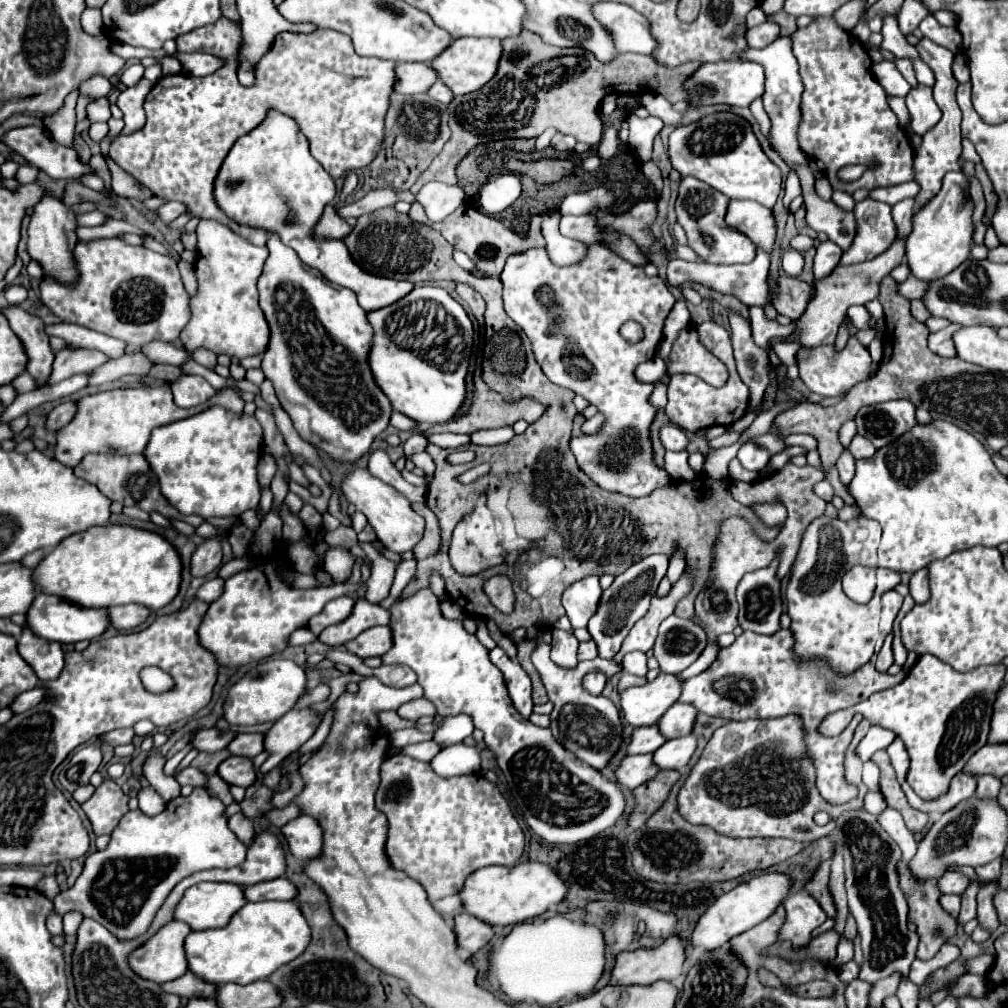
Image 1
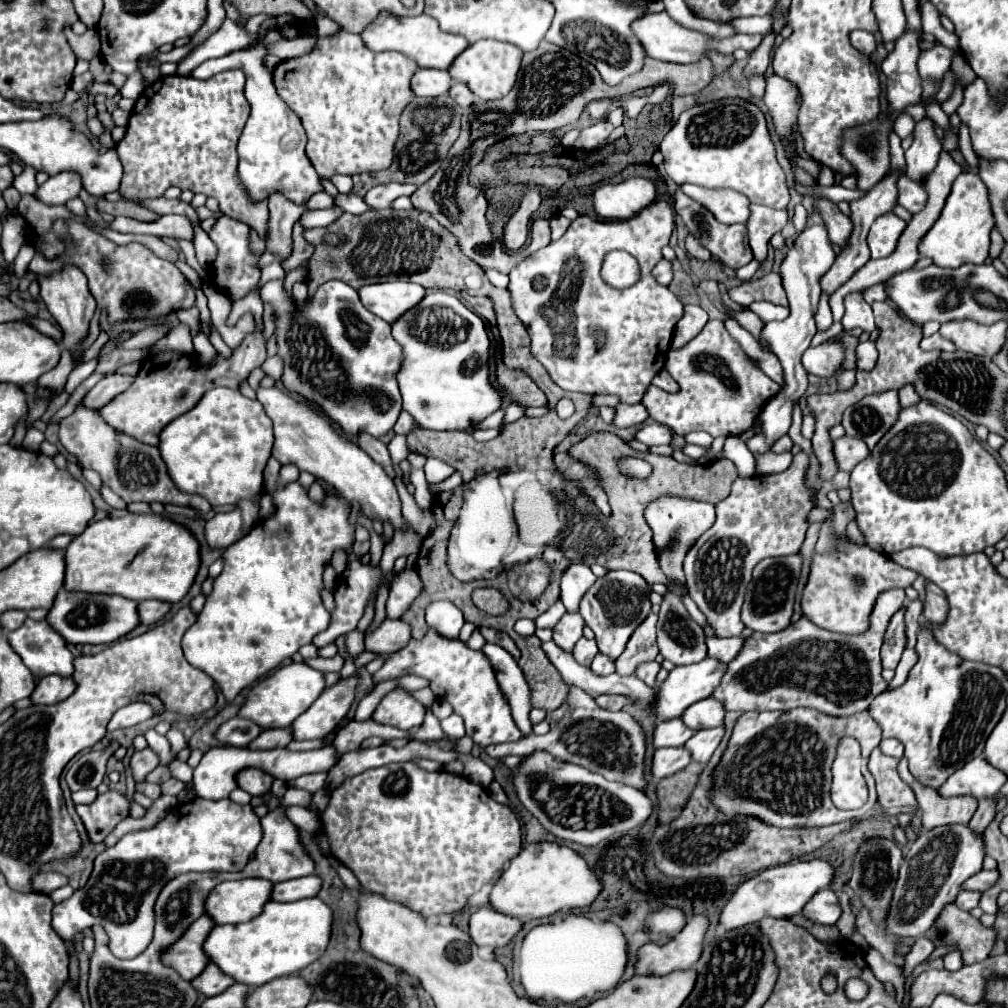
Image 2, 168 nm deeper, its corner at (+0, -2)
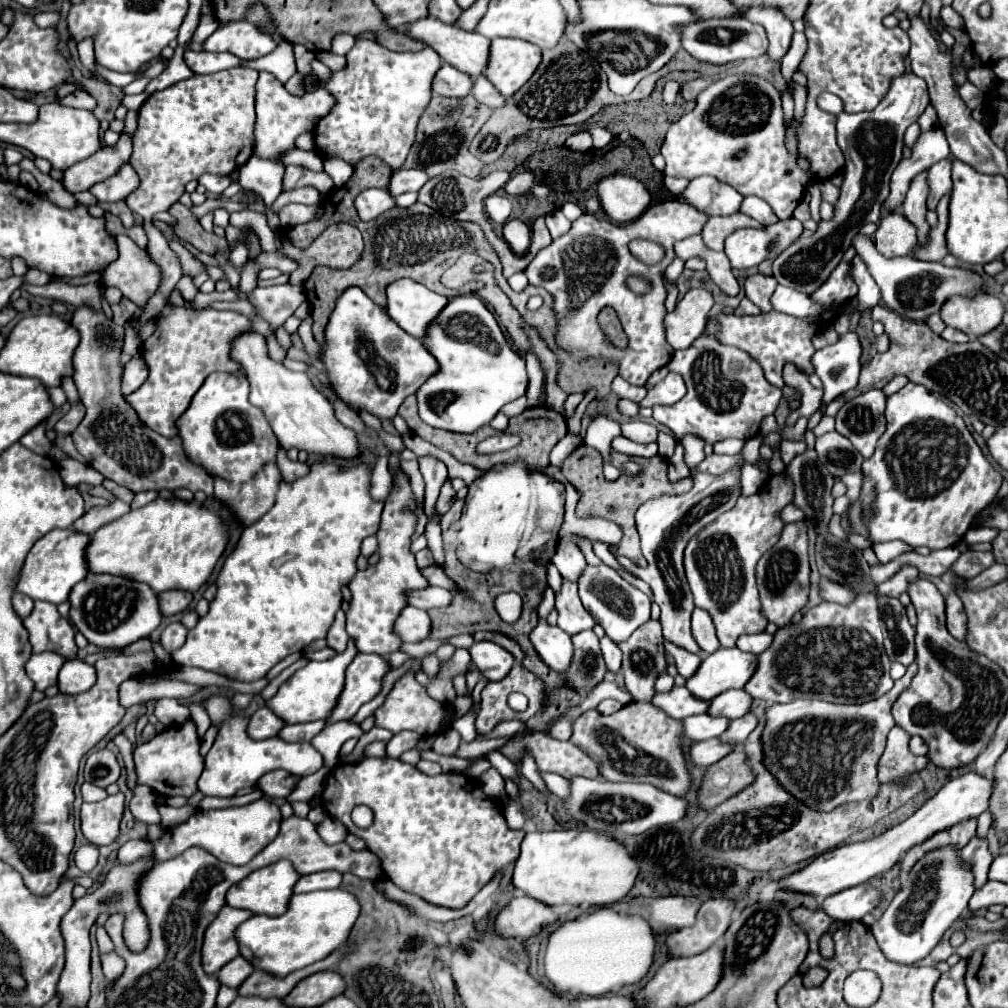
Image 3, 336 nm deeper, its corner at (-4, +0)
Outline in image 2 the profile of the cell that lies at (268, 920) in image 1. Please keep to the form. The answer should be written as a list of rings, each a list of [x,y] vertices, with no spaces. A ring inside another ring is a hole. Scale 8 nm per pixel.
[[[319,897],[293,903],[269,901],[257,919],[215,927],[203,949],[223,973],[249,987],[259,987],[277,977],[299,973],[303,967],[319,959],[331,937],[331,919],[331,907]]]

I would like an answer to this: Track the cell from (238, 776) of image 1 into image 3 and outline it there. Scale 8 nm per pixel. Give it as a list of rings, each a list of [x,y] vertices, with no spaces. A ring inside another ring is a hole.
[[[271,771],[257,781],[257,787],[271,799],[285,799],[297,781],[299,779],[287,771]]]

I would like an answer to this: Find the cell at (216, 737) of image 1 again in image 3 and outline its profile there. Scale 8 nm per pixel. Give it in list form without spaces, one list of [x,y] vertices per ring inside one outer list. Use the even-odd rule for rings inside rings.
[[[261,707],[261,709],[257,709],[257,711],[251,715],[249,725],[247,725],[247,735],[251,735],[253,739],[275,737],[283,725],[285,725],[285,723],[283,723],[275,713],[271,713],[271,709]]]

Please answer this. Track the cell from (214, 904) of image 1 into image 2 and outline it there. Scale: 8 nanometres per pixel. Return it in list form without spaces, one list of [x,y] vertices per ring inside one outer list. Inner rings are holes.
[[[241,879],[219,883],[205,901],[205,911],[215,923],[243,923],[257,917],[271,899],[273,883],[267,879]]]

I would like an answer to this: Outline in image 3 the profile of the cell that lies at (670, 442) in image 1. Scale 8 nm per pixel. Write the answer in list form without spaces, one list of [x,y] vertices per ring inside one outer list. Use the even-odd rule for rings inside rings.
[[[639,419],[623,423],[621,429],[623,429],[623,435],[635,443],[653,443],[657,441],[657,433],[659,433],[655,425],[647,421],[639,421]]]

